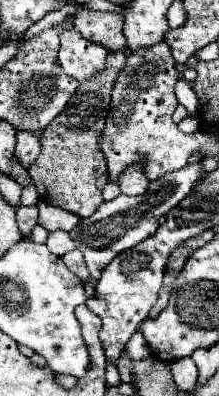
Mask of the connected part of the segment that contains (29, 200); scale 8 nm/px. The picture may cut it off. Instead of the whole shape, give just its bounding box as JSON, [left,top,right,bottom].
[22,184,38,206]

